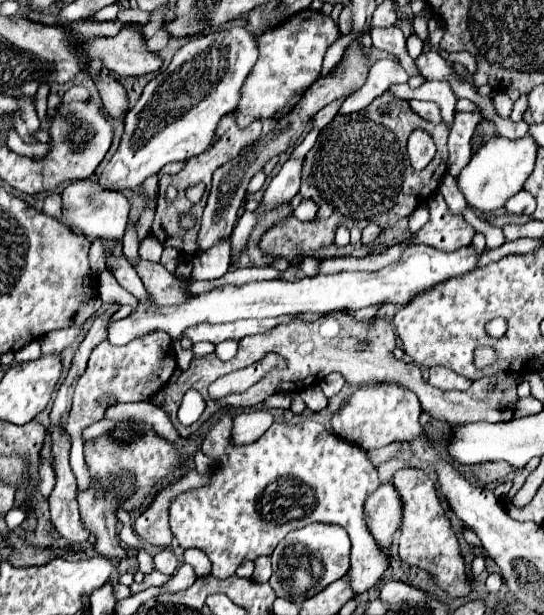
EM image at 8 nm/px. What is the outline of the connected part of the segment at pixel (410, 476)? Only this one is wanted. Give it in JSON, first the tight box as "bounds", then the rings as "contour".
{"bounds":[394,467,472,597],"contour":[[[404,467],[394,473],[394,487],[398,489],[406,509],[402,519],[402,535],[400,535],[400,559],[418,565],[426,571],[430,571],[436,579],[436,583],[448,591],[452,597],[462,597],[472,591],[464,561],[458,551],[458,539],[450,527],[448,517],[444,515],[444,509],[440,505],[440,499],[436,495],[436,487],[430,479],[430,475],[416,467]]]}

